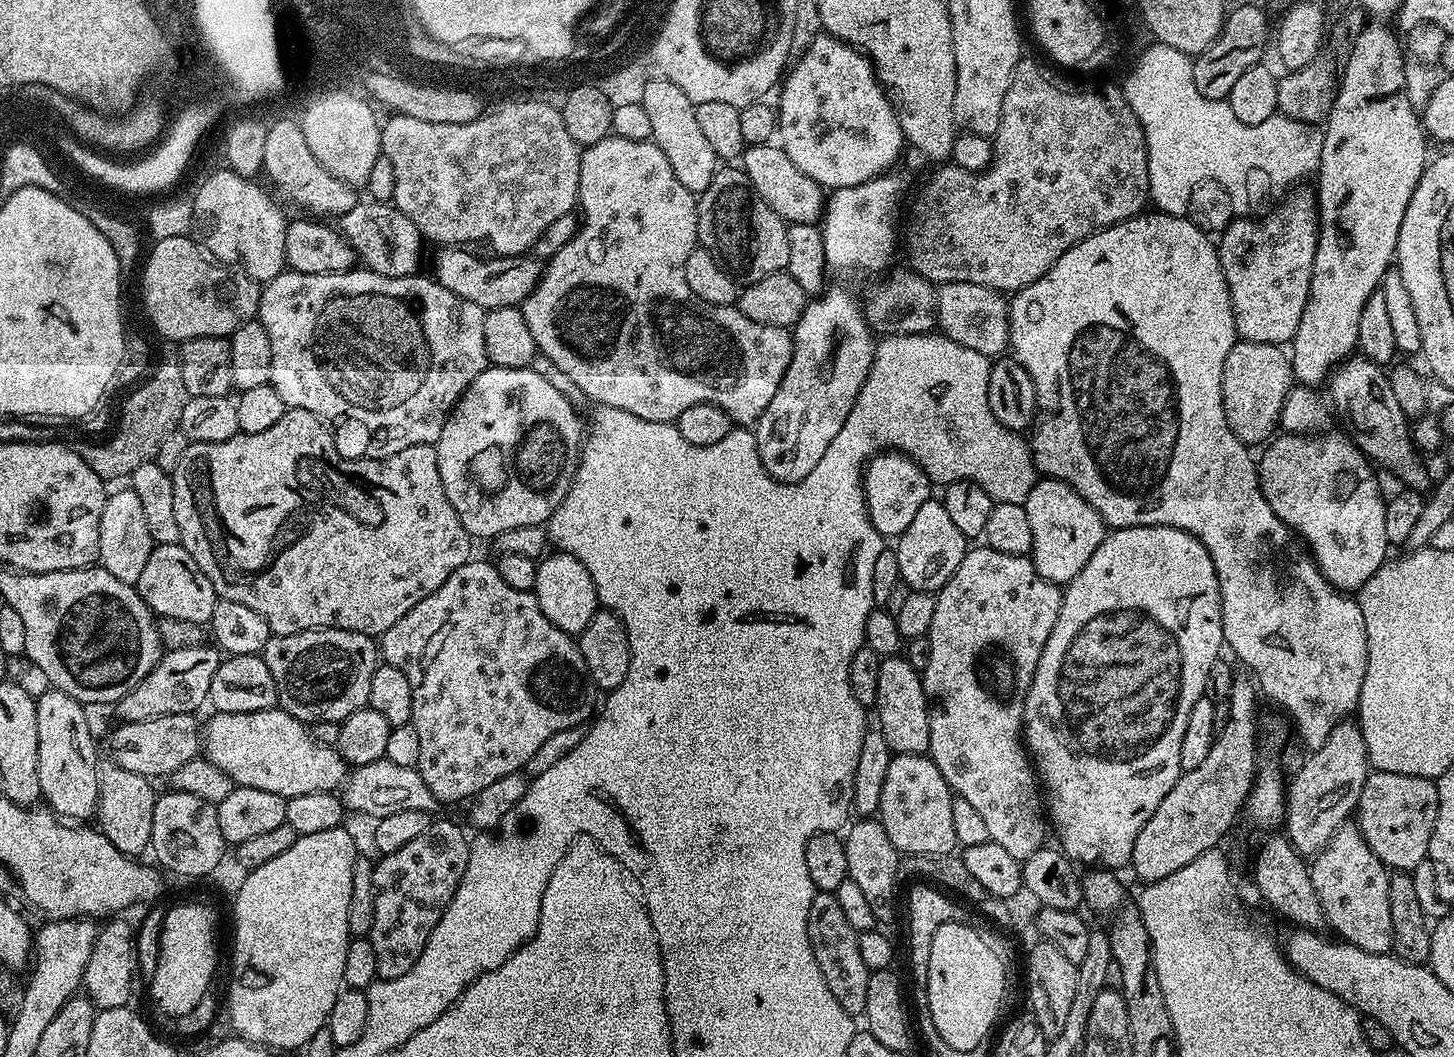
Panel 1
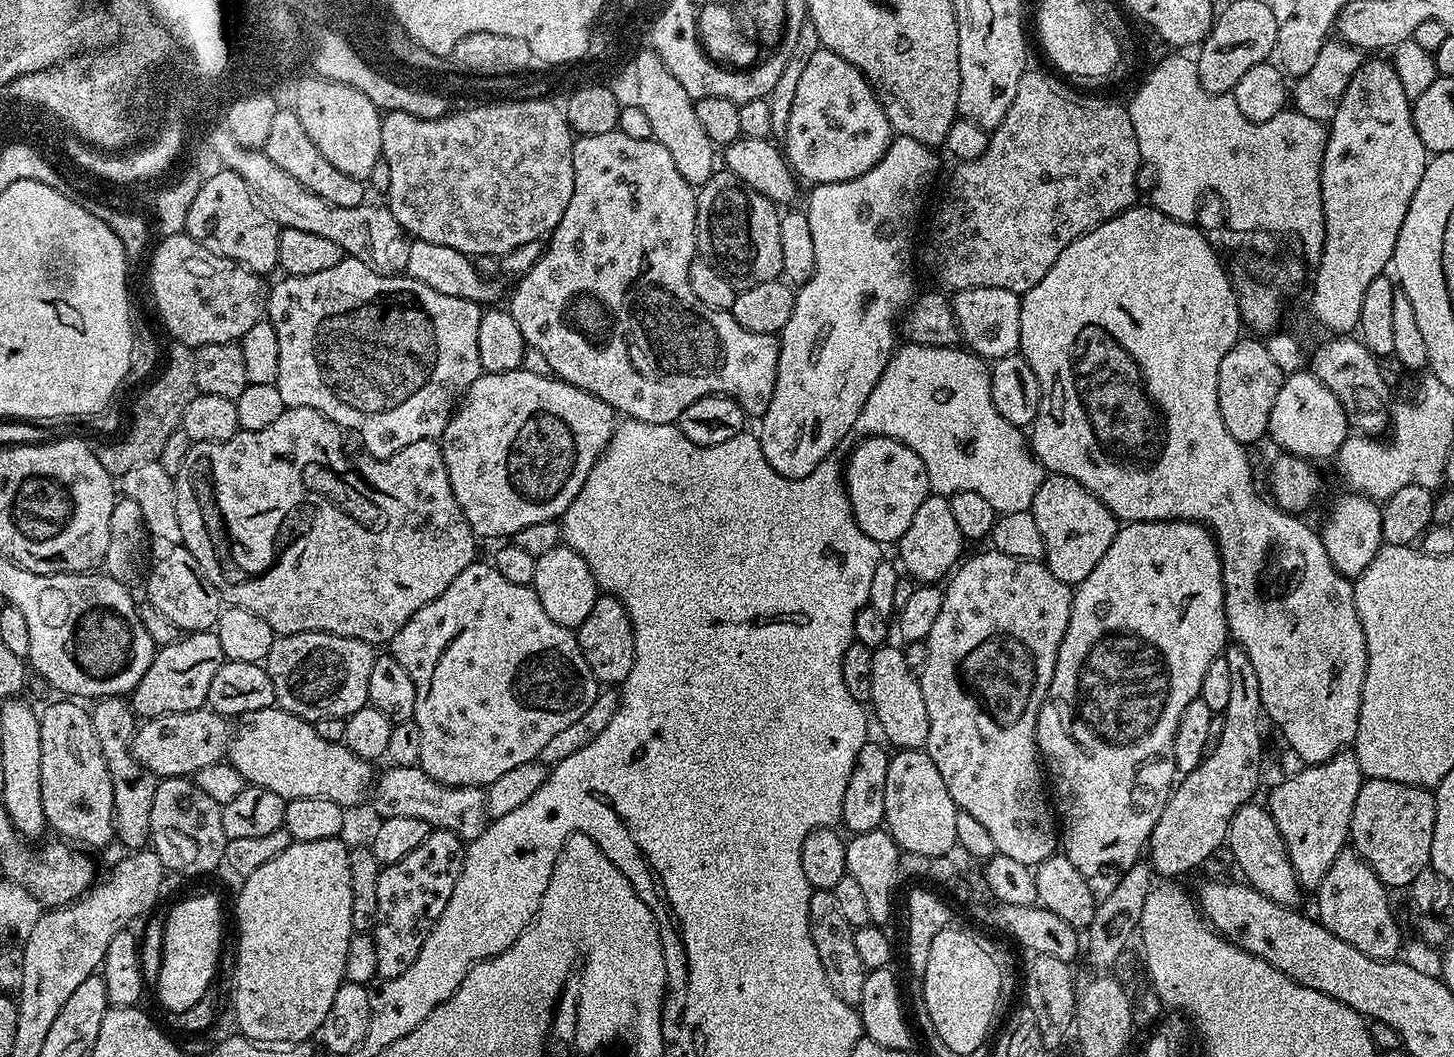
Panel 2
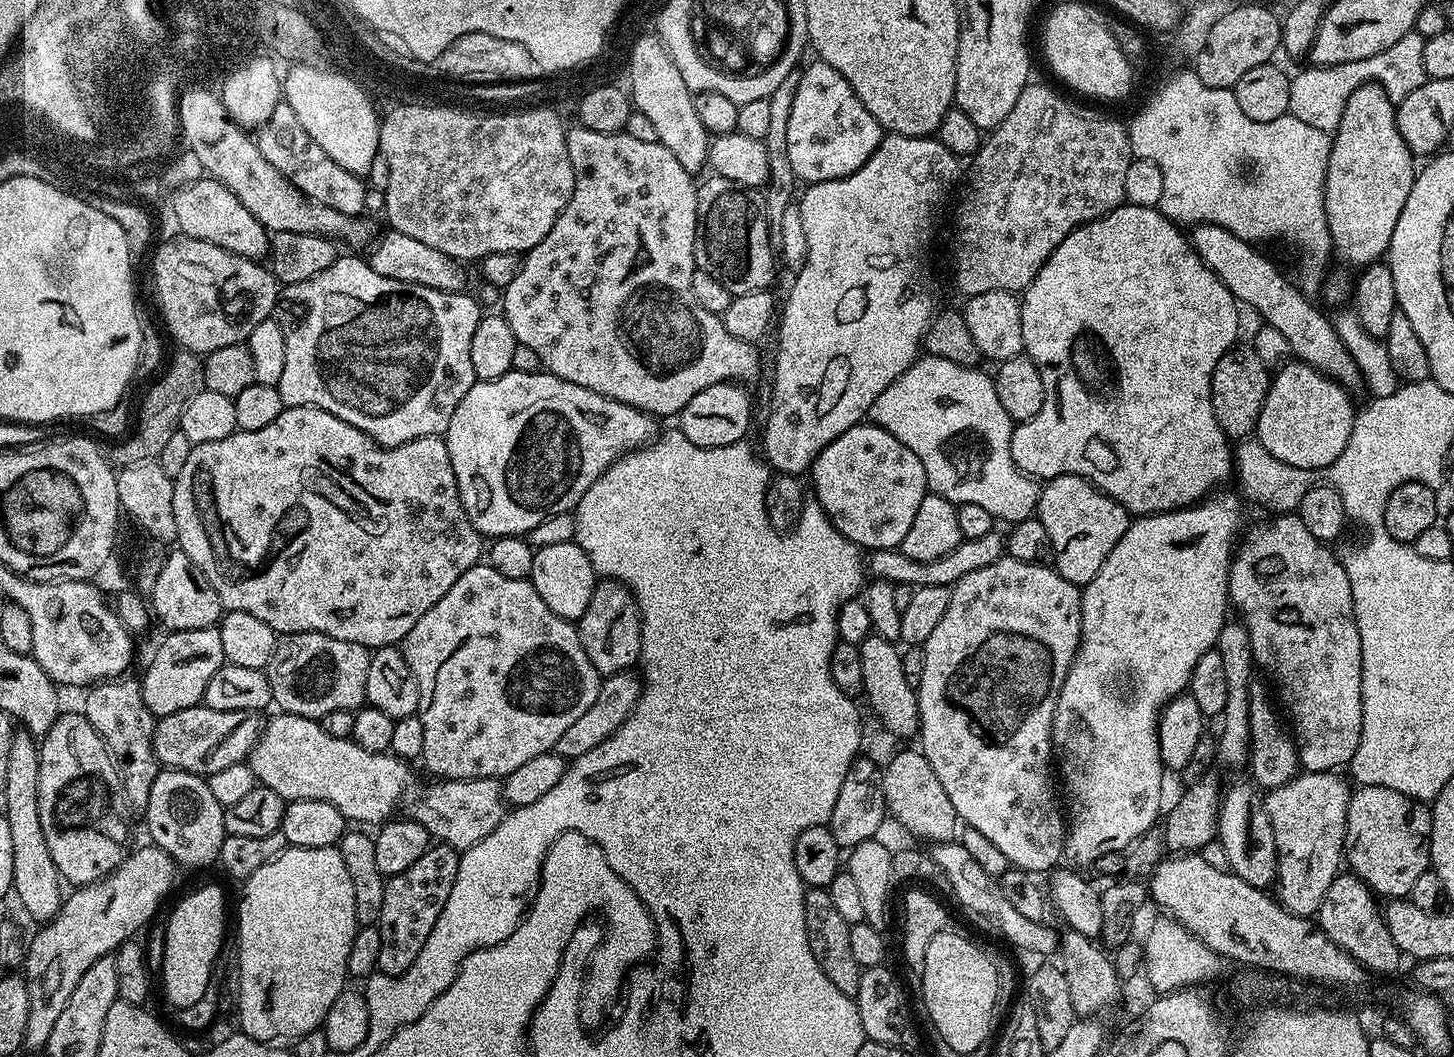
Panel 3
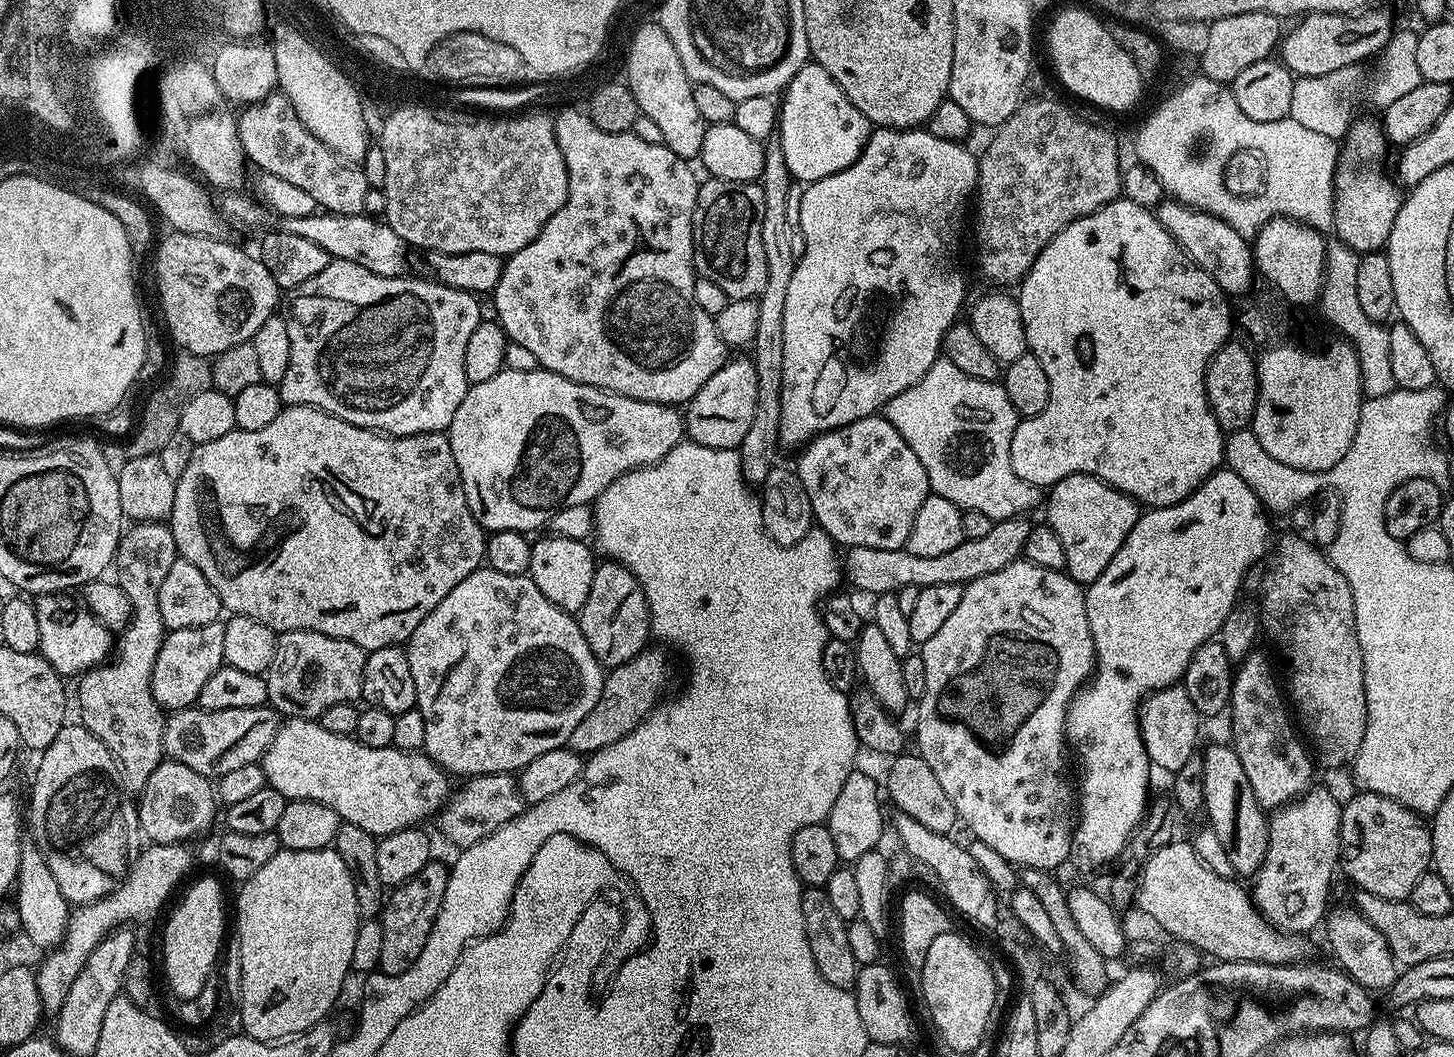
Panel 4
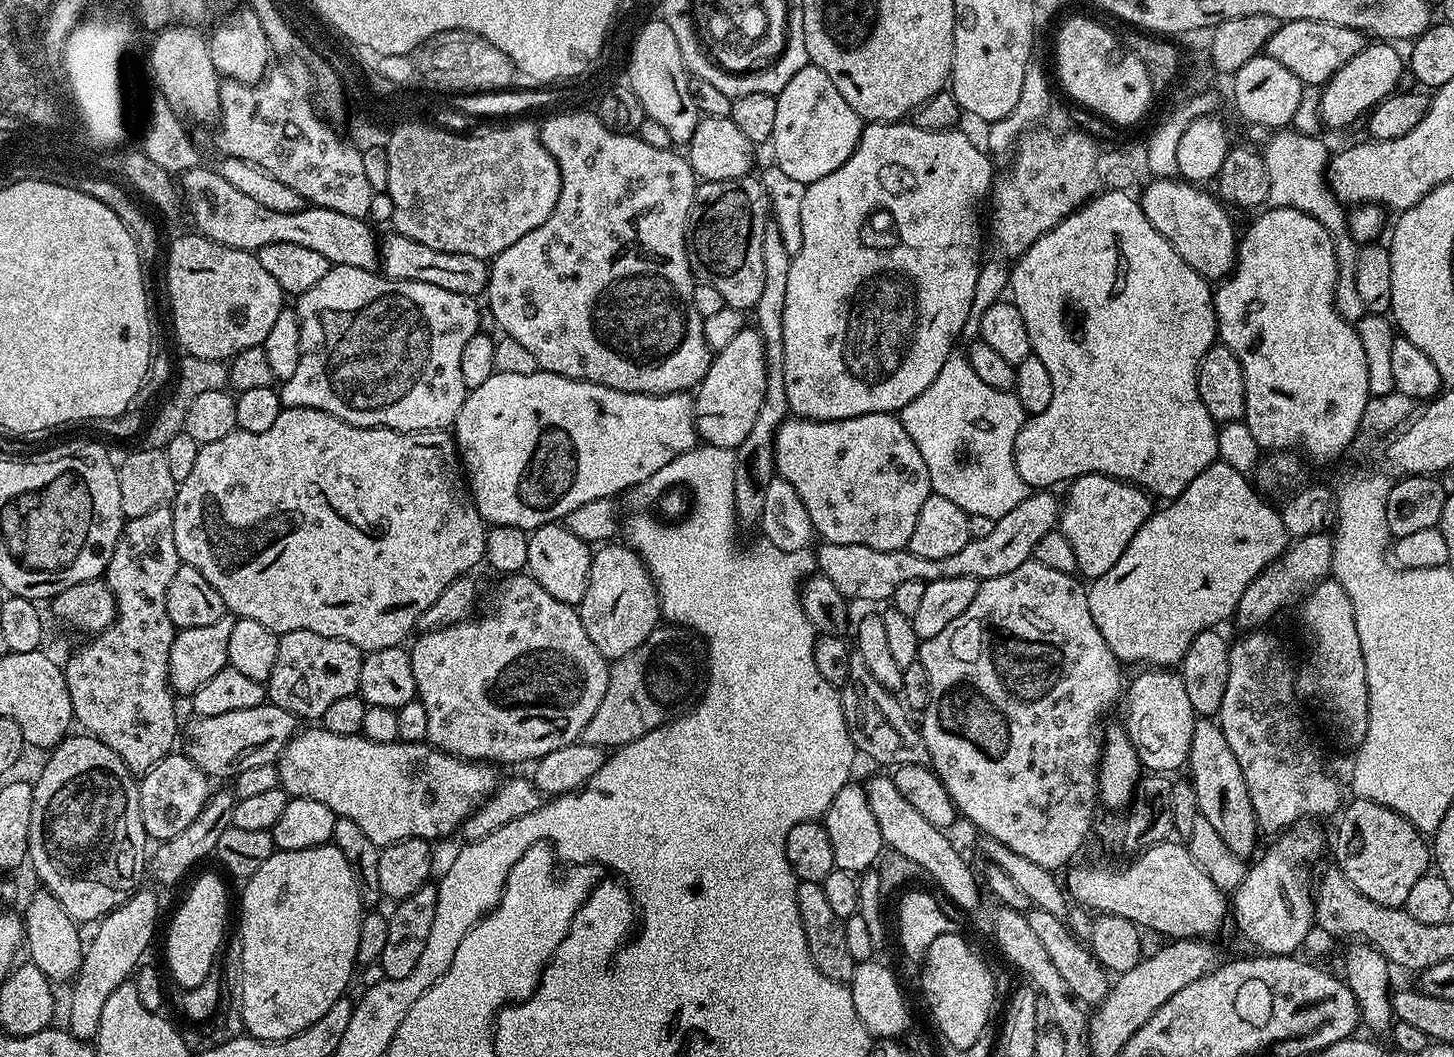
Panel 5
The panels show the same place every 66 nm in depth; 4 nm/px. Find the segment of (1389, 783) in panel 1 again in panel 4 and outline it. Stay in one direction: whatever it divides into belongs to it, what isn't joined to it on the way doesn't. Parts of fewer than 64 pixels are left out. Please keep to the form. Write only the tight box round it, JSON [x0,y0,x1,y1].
[1339,791,1433,901]

